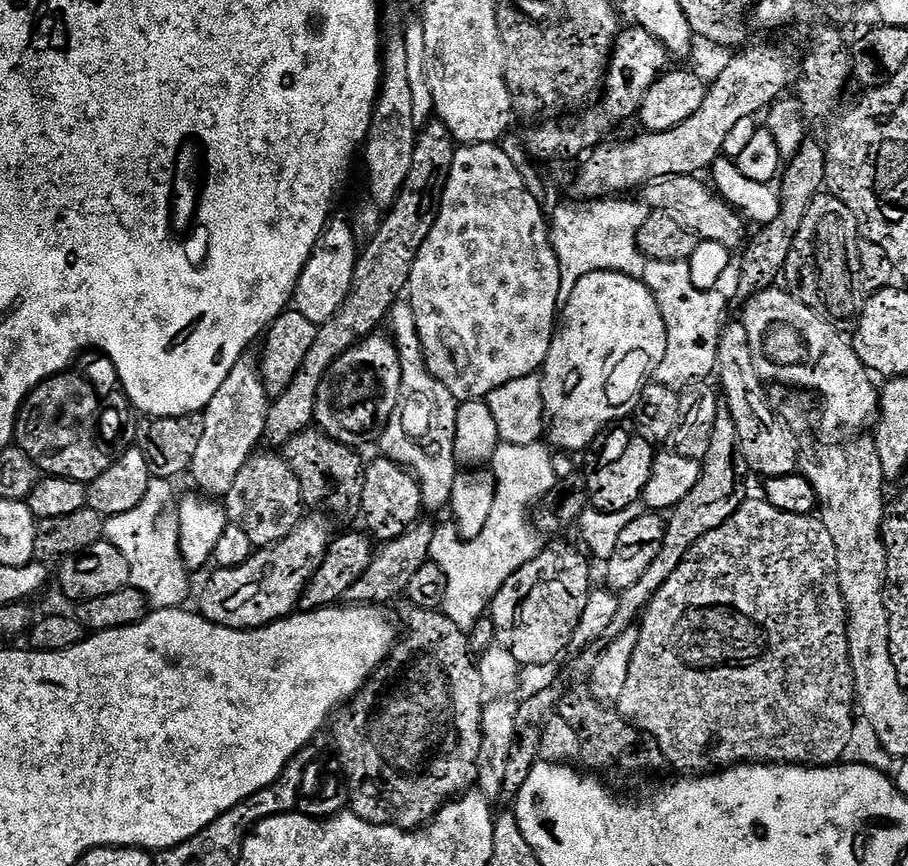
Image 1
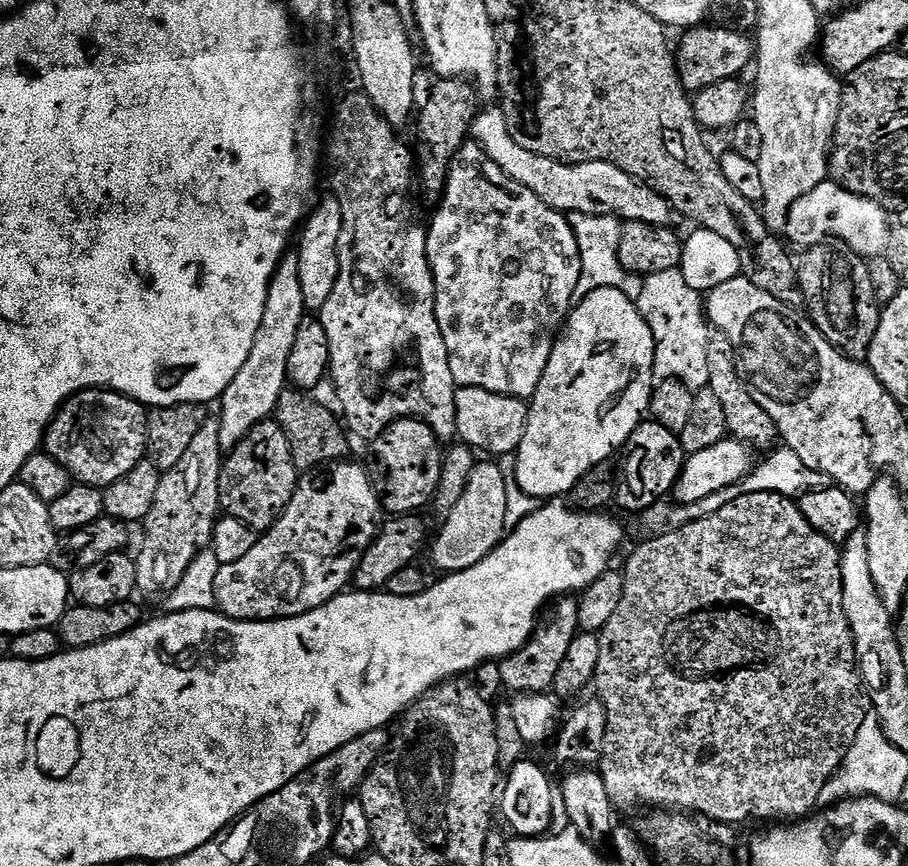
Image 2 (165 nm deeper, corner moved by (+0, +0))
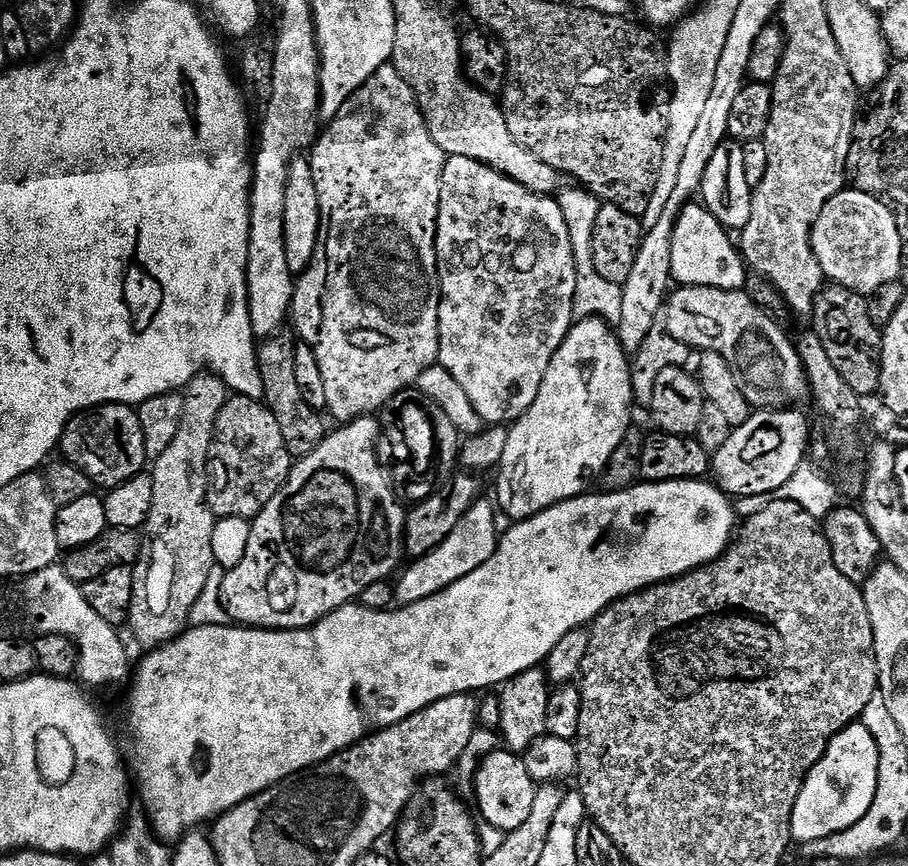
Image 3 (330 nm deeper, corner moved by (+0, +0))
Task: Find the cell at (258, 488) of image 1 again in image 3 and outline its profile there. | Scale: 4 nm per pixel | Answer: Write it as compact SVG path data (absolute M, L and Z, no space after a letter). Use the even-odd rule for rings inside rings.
M229 395L226 406L222 406L222 414L218 414L218 422L216 423L216 439L212 442L212 449L208 455L210 461L210 483L208 486L208 505L211 506L212 512L217 518L221 516L242 516L245 518L255 518L259 512L270 502L270 498L274 498L274 494L278 494L278 490L282 490L284 483L288 481L288 475L292 473L292 465L294 457L292 451L286 446L286 438L282 438L282 426L278 426L278 418L274 418L274 414L268 408L267 403L255 400L249 396Z

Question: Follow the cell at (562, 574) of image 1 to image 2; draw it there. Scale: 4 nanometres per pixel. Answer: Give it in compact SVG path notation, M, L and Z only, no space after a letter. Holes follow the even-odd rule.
M572 598L557 599L539 617L531 640L523 644L517 652L512 652L499 661L501 682L512 691L512 694L547 693L555 685L558 666L562 666L562 658L566 658L566 650L570 650L570 642L579 632L577 601Z

